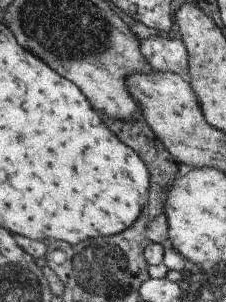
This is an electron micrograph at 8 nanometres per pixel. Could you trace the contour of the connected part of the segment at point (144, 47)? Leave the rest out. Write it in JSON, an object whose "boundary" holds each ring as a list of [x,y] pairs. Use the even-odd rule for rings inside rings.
{"boundary":[[[149,36],[139,42],[139,50],[152,70],[172,72],[188,81],[187,51],[181,39]]]}

